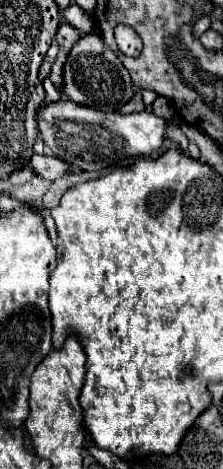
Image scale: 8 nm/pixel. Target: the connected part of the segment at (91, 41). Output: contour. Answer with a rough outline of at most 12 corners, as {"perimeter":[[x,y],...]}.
{"perimeter":[[86,34],[64,64],[64,92],[108,112],[134,84],[100,36]]}

